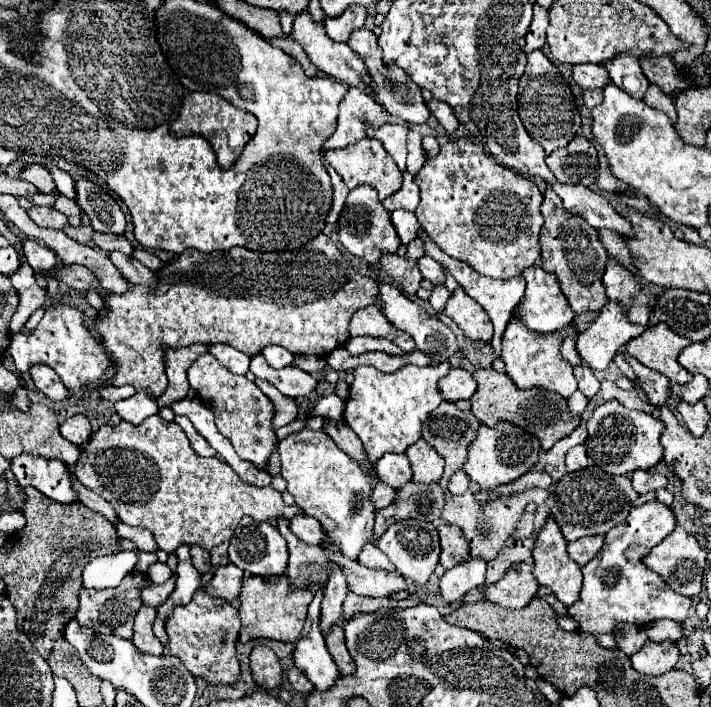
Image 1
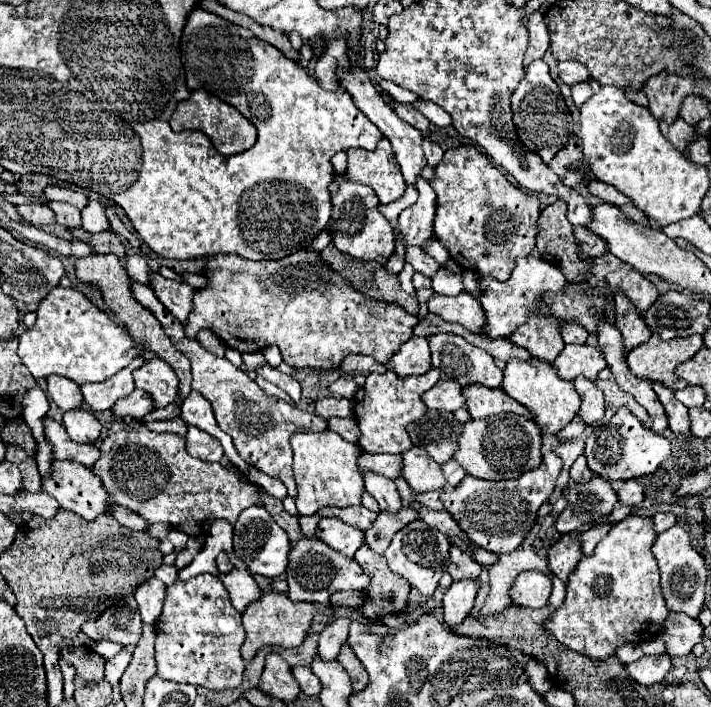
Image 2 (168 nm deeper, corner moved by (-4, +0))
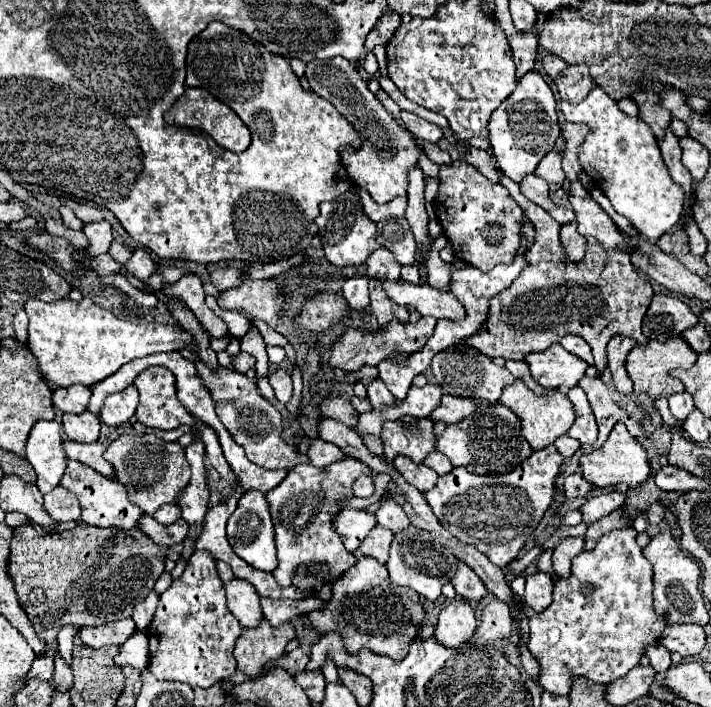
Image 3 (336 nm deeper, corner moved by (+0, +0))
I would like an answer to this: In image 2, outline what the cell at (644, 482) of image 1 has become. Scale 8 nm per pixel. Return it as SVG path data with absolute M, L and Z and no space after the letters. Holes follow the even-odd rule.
M638 479L624 481L624 485L618 491L622 505L640 505L644 501L644 487Z

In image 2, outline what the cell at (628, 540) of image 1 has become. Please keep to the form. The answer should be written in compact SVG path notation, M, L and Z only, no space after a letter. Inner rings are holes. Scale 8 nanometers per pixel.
M628 515L610 529L590 557L580 559L566 585L564 605L546 625L562 645L598 661L614 655L618 645L642 643L658 635L670 609L664 605L656 559L650 551L656 537L652 517Z

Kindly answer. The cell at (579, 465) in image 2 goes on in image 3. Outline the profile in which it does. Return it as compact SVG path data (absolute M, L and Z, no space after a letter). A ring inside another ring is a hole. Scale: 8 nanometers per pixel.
M572 473L572 475L568 475L566 479L564 479L564 495L568 497L568 499L578 499L578 497L586 497L592 489L594 489L594 485L590 485L580 473Z

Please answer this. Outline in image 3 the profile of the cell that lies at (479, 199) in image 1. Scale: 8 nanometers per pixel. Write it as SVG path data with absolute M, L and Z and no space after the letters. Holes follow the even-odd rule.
M464 161L442 165L438 179L440 191L434 199L434 209L446 239L454 245L454 255L484 273L494 265L512 263L520 247L524 213L510 197L508 189L500 183L490 183L480 171Z

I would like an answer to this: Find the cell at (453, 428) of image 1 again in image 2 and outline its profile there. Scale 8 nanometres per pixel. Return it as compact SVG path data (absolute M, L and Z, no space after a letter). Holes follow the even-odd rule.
M428 409L422 419L408 425L412 443L424 447L440 465L454 457L462 429L464 427L454 413L440 413L436 409Z

